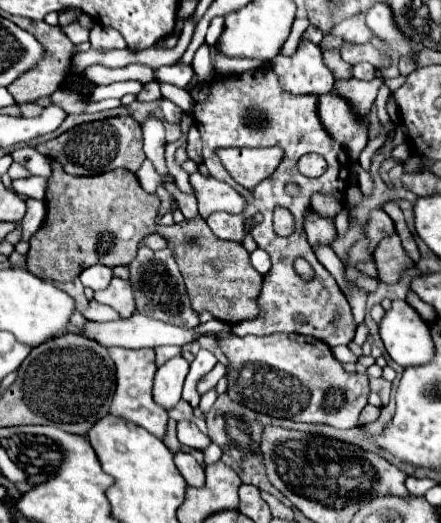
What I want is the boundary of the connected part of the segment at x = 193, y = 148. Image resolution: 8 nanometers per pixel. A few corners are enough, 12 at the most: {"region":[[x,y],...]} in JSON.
{"region":[[195,125],[187,137],[187,155],[197,165],[201,159],[201,137]]}

